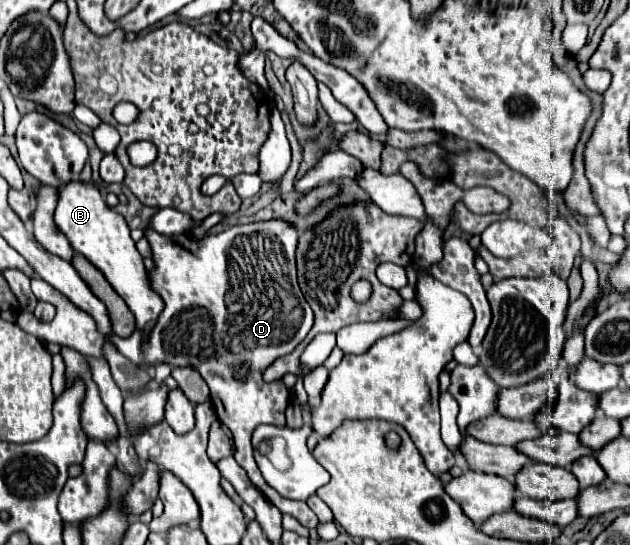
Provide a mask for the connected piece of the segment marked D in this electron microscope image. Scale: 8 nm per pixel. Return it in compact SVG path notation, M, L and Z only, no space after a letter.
M268 220L232 226L214 236L206 234L202 240L188 236L182 240L182 236L178 236L178 244L174 236L164 236L152 228L148 228L144 236L150 242L156 262L156 270L150 278L166 304L148 342L142 342L142 334L138 332L130 338L120 338L113 333L103 336L90 314L80 308L74 310L64 294L42 278L32 280L32 292L38 300L56 306L54 322L38 322L32 314L20 314L16 322L26 332L46 338L46 342L74 348L84 356L104 358L104 344L109 341L122 356L138 366L148 368L158 362L194 366L208 382L216 416L234 436L234 458L246 470L254 486L280 512L294 516L306 528L316 528L318 518L306 502L290 502L276 494L276 490L270 490L262 474L258 474L250 444L252 432L260 422L286 426L284 410L290 402L290 390L276 380L266 384L262 374L276 358L294 350L314 324L312 308L304 300L296 280L296 230L282 220Z

